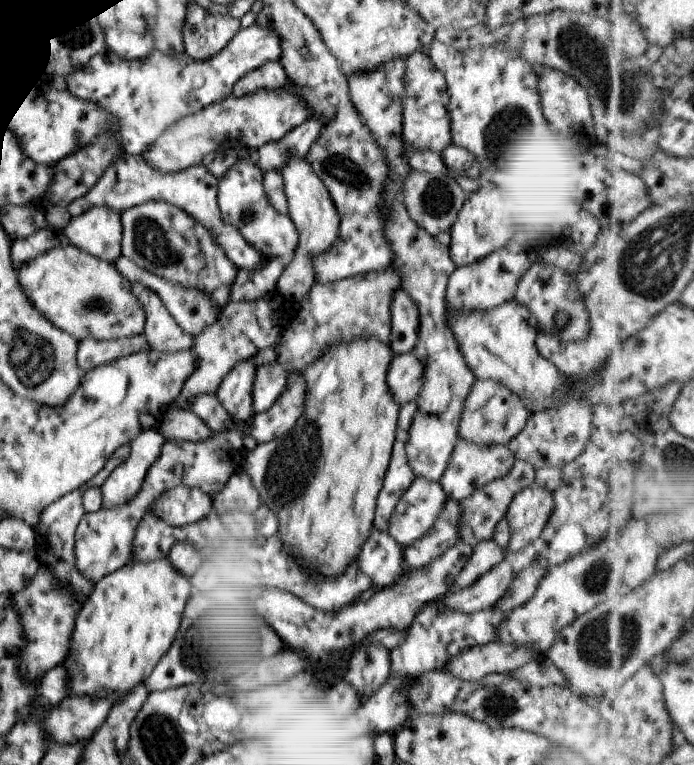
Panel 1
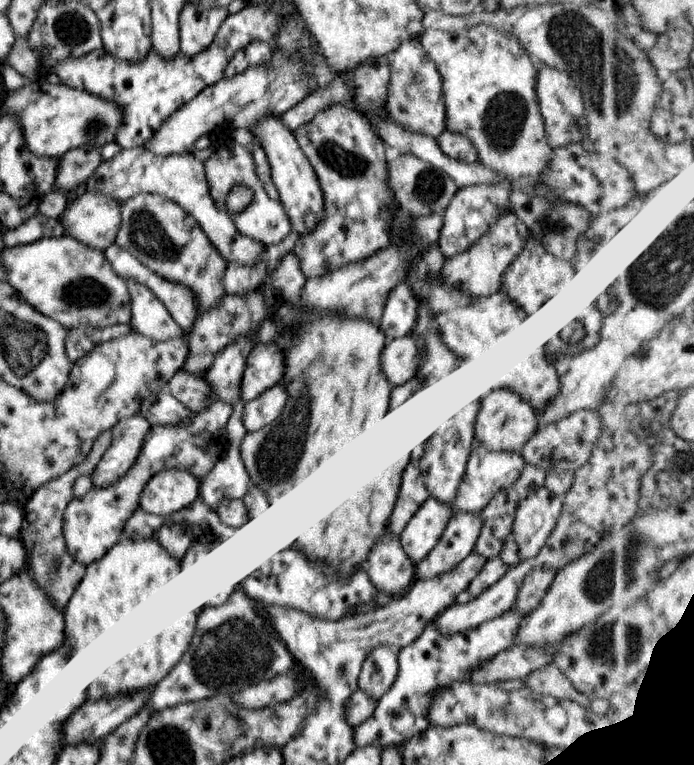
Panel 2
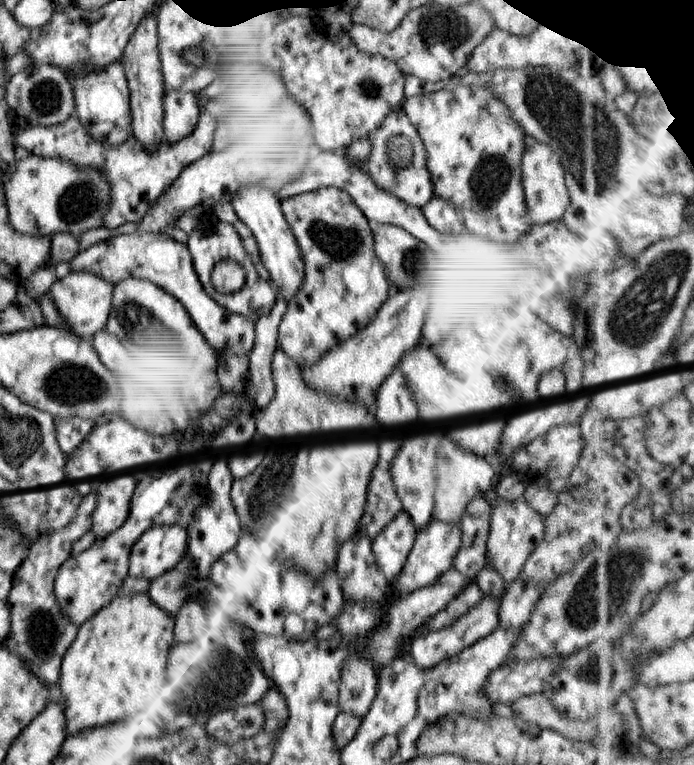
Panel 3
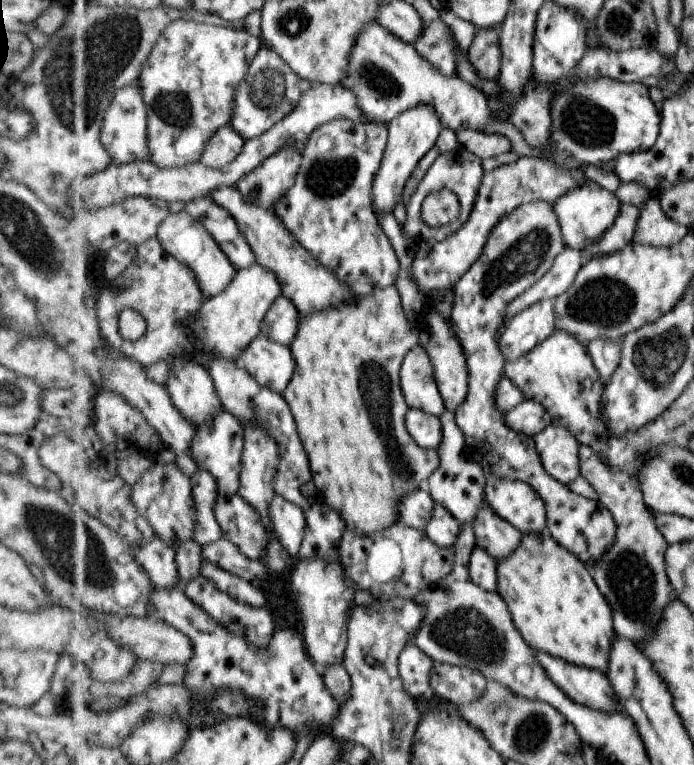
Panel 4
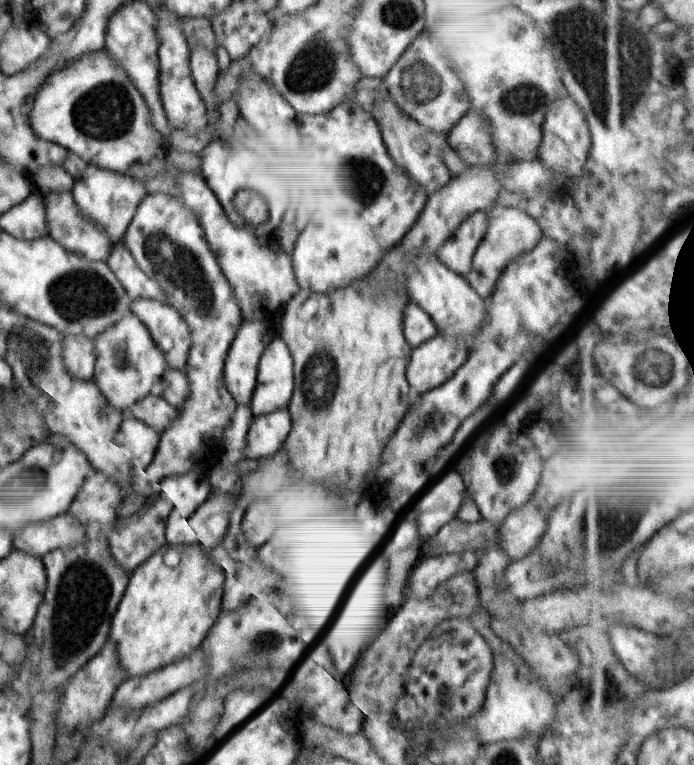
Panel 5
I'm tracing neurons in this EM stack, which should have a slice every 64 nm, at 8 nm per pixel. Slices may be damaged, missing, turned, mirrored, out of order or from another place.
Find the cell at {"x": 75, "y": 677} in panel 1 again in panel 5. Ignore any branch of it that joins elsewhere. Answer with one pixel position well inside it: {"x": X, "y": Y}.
{"x": 167, "y": 613}

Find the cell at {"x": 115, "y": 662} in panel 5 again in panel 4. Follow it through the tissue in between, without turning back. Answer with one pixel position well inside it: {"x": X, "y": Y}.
{"x": 642, "y": 695}

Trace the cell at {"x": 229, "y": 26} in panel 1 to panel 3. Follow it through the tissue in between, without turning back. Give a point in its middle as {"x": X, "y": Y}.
{"x": 182, "y": 110}

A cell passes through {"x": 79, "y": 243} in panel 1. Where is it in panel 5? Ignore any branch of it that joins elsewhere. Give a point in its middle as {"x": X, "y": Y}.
{"x": 112, "y": 199}

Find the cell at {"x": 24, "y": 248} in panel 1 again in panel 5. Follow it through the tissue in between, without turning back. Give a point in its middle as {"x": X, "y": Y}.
{"x": 27, "y": 222}

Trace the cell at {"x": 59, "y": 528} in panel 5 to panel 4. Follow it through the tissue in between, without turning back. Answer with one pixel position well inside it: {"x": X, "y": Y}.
{"x": 675, "y": 529}

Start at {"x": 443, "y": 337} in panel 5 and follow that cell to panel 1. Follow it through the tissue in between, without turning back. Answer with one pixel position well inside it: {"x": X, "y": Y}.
{"x": 405, "y": 377}

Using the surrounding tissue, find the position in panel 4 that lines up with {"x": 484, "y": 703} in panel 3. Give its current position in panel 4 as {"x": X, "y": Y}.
{"x": 200, "y": 667}

